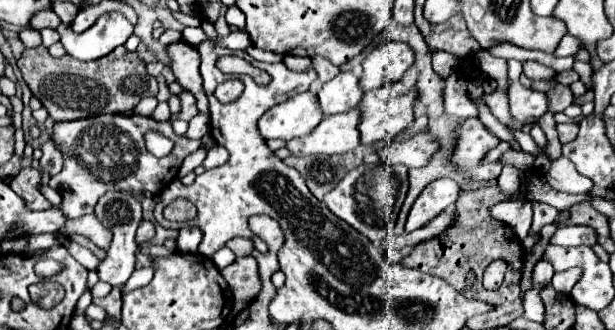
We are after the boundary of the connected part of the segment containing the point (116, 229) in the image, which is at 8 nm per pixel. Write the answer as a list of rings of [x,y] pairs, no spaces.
[[[110,192],[110,194],[104,194],[98,200],[98,204],[94,208],[94,214],[114,234],[114,244],[112,244],[112,248],[108,248],[106,258],[100,262],[98,276],[100,276],[102,282],[108,282],[110,286],[124,286],[128,278],[130,278],[132,270],[134,270],[134,252],[138,248],[134,236],[136,236],[136,228],[138,228],[138,224],[142,220],[142,206],[140,206],[140,202],[132,194]]]

